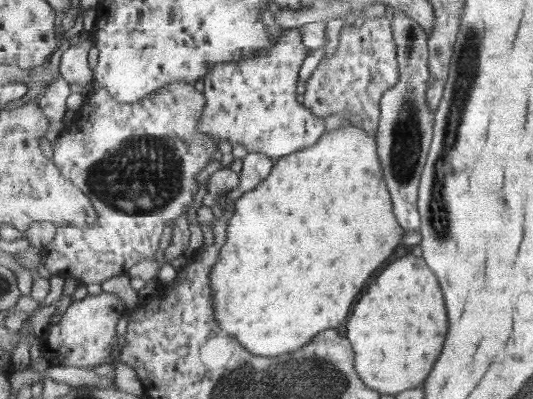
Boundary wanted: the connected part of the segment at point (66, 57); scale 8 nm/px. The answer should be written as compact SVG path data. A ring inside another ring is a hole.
M79 29L79 43L70 45L61 55L58 65L59 77L65 78L71 85L94 82L96 74L89 66L91 42L87 41L83 29Z

